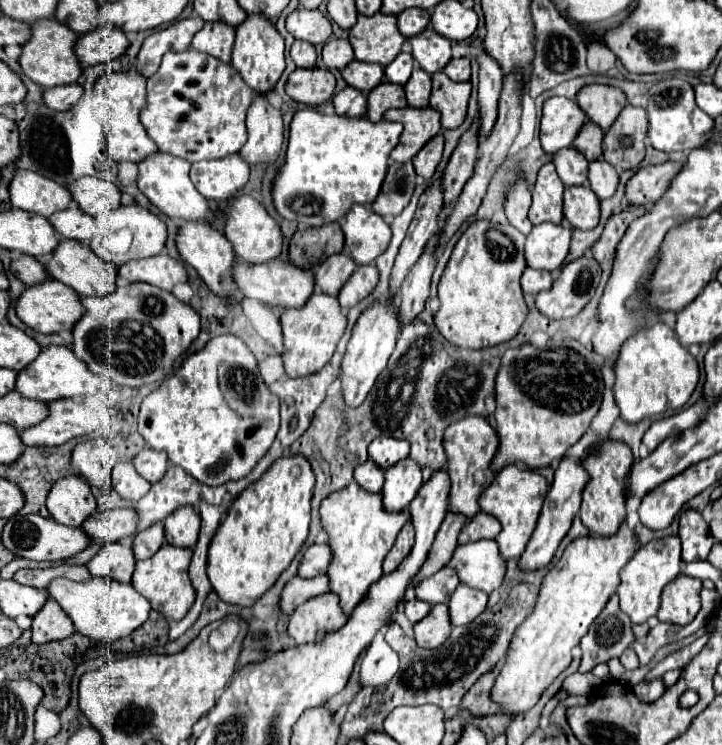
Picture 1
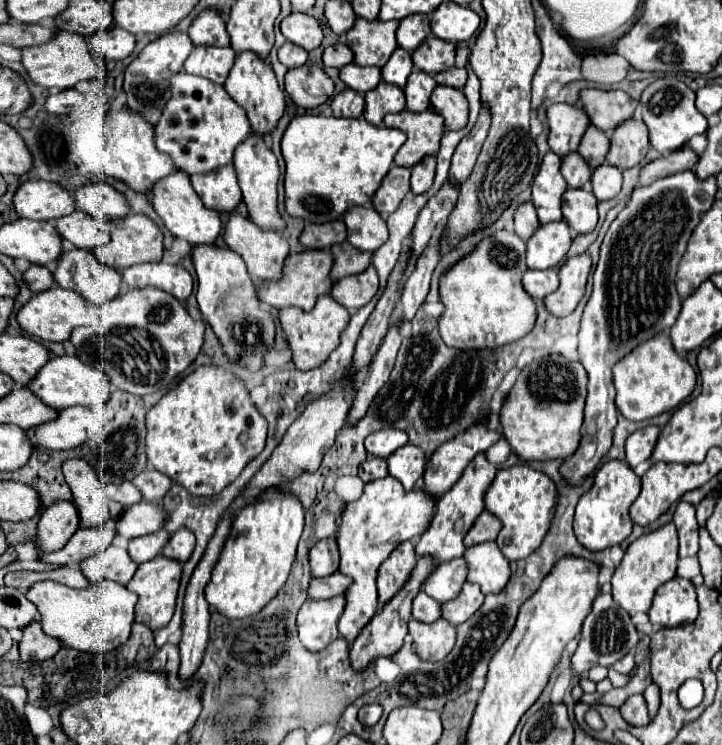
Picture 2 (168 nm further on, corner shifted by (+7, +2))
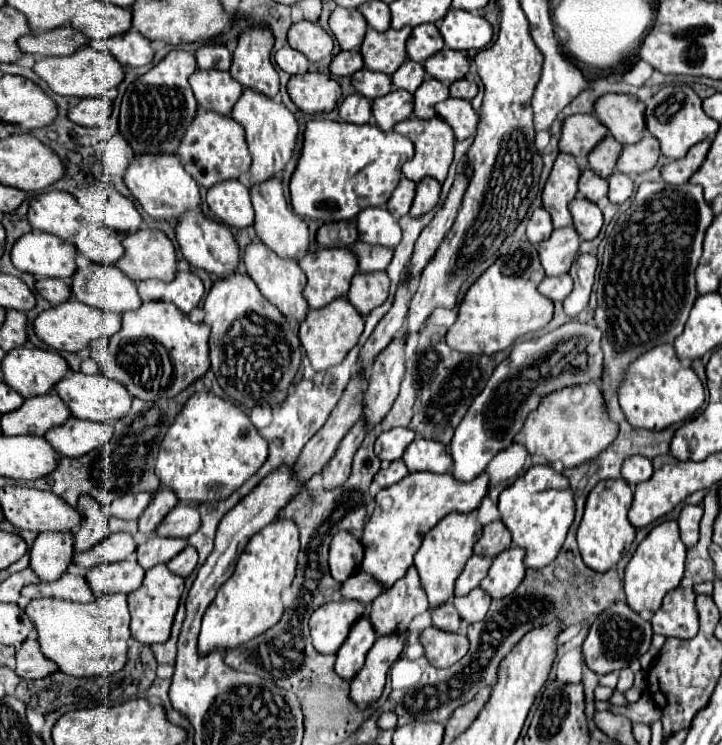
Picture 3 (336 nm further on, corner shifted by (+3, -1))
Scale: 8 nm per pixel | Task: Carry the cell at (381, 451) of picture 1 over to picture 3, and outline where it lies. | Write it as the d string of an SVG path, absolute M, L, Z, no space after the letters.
M402 427L390 429L390 431L382 433L382 435L376 439L374 451L376 451L376 455L380 457L380 461L392 463L392 461L396 461L396 459L402 459L404 449L412 443L414 437L416 437L416 433L410 431L410 429L402 429Z

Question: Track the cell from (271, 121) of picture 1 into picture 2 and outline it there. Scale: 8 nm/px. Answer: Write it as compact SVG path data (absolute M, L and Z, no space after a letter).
M250 132L250 136L234 150L234 168L238 172L238 180L240 180L240 188L242 188L242 196L244 202L248 206L250 218L266 230L282 230L284 228L284 220L278 214L276 208L276 184L280 178L280 168L278 168L278 160L274 156L274 152L270 150L270 146L266 144L264 136L254 136Z

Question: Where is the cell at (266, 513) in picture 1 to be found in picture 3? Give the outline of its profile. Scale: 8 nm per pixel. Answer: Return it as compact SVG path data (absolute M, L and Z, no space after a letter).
M276 519L262 531L252 535L244 553L240 555L232 577L218 589L214 601L202 617L202 627L198 635L200 655L210 651L228 651L242 647L250 639L266 633L272 625L282 619L282 591L292 585L296 575L296 559L300 551L298 527L290 519Z

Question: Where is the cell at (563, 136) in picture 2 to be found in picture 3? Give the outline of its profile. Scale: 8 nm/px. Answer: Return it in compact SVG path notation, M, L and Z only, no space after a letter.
M572 115L562 125L560 151L574 157L586 157L606 135L608 129L600 123L598 117Z

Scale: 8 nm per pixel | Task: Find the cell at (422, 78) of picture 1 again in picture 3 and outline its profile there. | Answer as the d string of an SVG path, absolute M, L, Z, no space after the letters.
M426 77L426 83L422 83L422 87L418 87L418 91L414 93L414 115L418 119L432 119L434 113L434 105L448 99L448 85Z

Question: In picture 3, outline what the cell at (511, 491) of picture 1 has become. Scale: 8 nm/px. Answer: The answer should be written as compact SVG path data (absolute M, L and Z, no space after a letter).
M532 465L500 493L498 509L504 525L512 533L512 543L526 549L524 563L530 569L542 569L556 559L576 513L574 491L570 489L566 475L554 471L550 465Z

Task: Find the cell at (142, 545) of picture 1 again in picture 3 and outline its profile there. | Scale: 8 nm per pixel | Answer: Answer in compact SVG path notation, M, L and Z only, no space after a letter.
M154 535L152 539L144 541L138 545L136 555L138 555L138 563L144 569L152 569L154 565L160 563L168 563L172 557L176 557L184 547L188 545L186 539L166 539L166 537L158 537Z

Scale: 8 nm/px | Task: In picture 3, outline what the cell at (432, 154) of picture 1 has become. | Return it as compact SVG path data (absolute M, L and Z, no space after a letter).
M422 179L416 187L416 197L414 197L410 215L420 217L430 209L434 209L438 203L438 195L440 195L440 185L436 183L436 179Z

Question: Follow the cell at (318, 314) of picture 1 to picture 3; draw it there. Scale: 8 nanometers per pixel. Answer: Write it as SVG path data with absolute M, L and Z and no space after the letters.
M338 297L332 303L328 303L322 309L310 309L306 321L300 323L300 341L306 349L306 357L310 359L312 367L316 371L324 371L328 367L334 367L342 363L346 353L358 343L358 337L364 331L364 319L362 315L350 305L348 299Z

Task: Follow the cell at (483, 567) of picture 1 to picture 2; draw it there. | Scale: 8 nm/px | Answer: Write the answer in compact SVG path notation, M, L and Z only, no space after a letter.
M496 542L476 544L466 548L464 560L468 564L468 582L474 582L482 588L484 594L500 592L508 578L510 578L510 566L508 560L502 556Z

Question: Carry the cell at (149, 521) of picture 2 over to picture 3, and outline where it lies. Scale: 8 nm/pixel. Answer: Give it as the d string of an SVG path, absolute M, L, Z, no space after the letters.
M176 505L166 519L160 523L158 527L158 535L162 537L182 537L188 539L190 535L194 535L194 531L198 531L200 525L200 515L198 515L198 507L192 505Z

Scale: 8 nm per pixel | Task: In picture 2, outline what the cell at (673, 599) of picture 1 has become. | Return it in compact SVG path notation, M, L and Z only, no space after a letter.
M680 576L662 584L654 594L654 602L648 610L648 616L650 622L660 628L694 622L698 616L694 584Z

